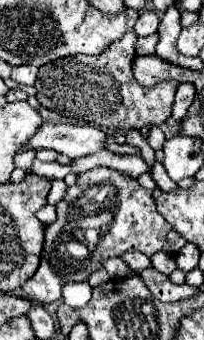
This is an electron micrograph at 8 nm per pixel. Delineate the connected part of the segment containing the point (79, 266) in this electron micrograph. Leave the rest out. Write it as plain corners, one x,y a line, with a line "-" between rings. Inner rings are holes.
96,167
86,173
80,173
78,183
68,187
68,195
64,201
56,205
58,219
52,225
46,225
46,243
40,259
40,267
30,277
22,289
28,299
46,305
54,303
62,297
62,287
72,281
88,281
88,277
104,267
104,261
110,257
116,257
126,251
140,251
146,255
154,255
158,251
166,253
178,253
188,241
182,239
182,235
174,233
170,223
162,219
162,215
156,211
156,199
152,197
152,191
138,185
138,181
130,175
118,173
108,167
-
78,217
110,217
106,229
92,229
96,233
98,243
94,249
94,241
90,235
90,241
84,239
84,233
90,229
78,229

